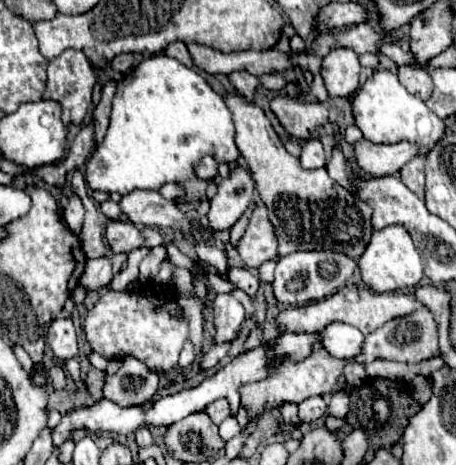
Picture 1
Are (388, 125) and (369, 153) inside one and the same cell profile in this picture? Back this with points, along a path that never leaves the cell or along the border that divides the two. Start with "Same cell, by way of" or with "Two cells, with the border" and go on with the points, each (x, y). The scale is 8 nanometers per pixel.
Two cells, with the border (363, 137), (367, 138), (368, 140), (370, 140), (370, 142), (373, 142), (374, 144), (397, 144), (398, 142), (414, 143), (418, 147), (417, 157)

